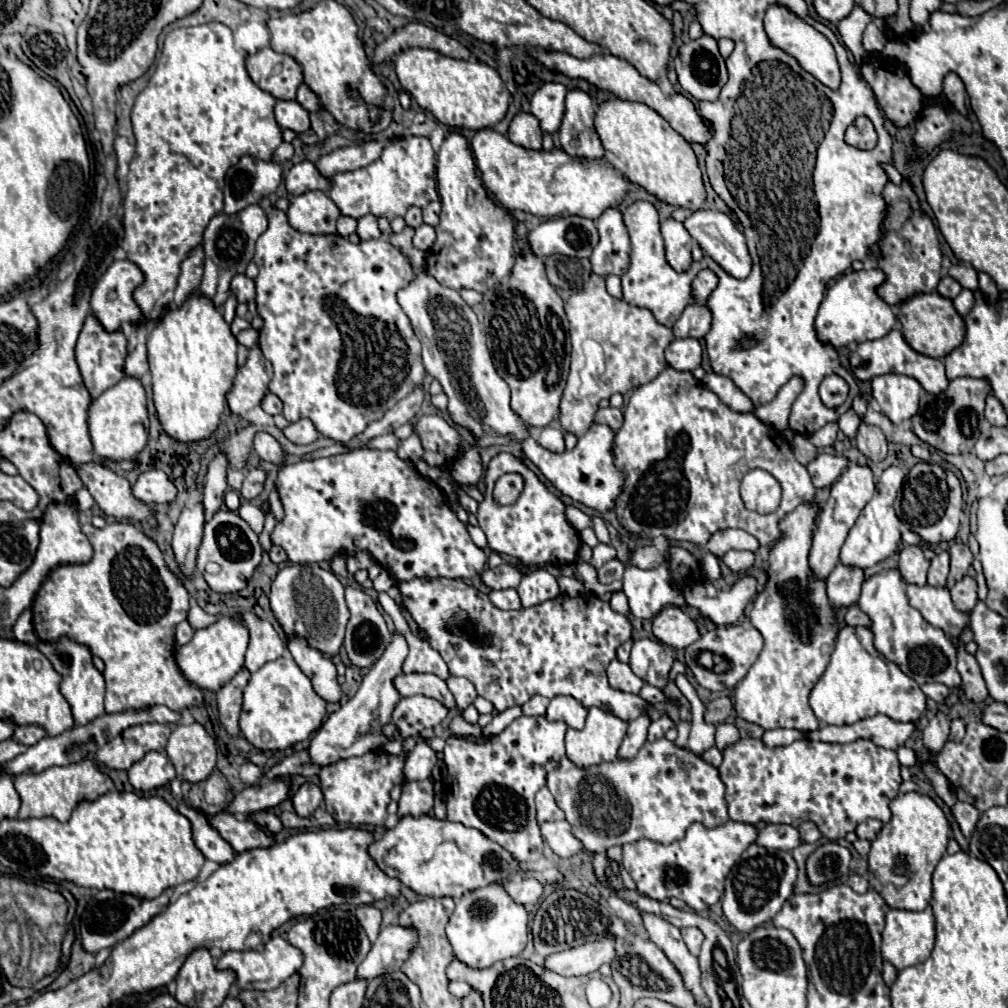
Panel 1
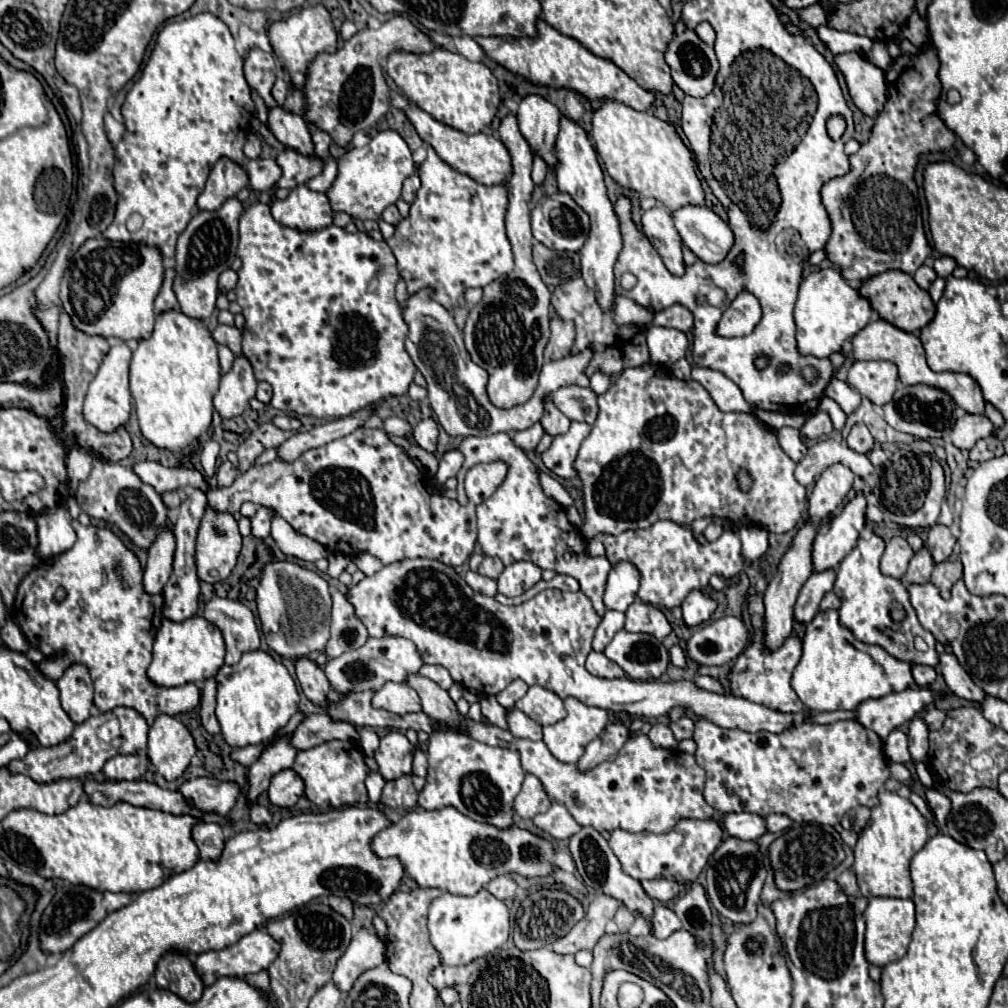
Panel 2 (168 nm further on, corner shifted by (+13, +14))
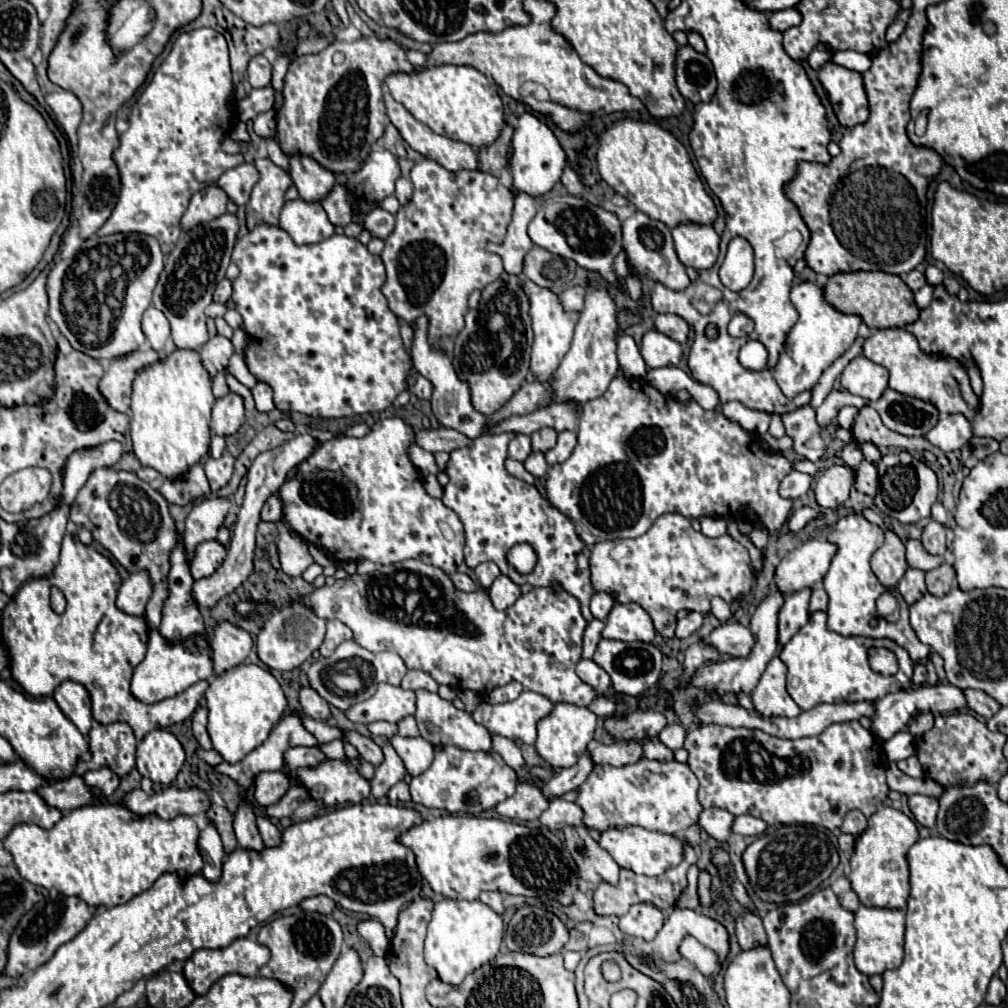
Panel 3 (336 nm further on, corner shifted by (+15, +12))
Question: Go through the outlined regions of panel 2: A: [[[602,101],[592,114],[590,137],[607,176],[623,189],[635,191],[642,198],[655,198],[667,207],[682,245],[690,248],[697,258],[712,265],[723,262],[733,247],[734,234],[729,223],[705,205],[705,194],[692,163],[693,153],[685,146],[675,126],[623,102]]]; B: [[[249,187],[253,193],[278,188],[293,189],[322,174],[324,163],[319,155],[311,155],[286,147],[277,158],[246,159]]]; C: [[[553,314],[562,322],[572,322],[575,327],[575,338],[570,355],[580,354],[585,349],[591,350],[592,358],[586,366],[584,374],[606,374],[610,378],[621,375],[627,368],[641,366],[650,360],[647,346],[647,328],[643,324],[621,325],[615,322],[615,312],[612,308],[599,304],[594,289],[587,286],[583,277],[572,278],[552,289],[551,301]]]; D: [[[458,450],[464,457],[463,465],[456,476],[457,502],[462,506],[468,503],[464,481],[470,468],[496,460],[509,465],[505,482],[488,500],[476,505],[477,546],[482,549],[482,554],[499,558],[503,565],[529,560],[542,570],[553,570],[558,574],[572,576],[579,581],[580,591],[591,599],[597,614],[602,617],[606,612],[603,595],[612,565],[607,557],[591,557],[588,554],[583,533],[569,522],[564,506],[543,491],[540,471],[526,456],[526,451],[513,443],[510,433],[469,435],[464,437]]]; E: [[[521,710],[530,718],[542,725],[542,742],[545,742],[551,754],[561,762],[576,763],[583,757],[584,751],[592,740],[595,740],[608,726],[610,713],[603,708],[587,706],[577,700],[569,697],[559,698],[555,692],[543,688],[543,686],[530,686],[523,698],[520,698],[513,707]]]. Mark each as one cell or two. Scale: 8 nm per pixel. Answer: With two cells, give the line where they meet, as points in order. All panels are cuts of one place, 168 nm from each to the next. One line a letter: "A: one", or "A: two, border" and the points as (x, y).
A: two, border (704, 205), (688, 203), (681, 205), (671, 212)
B: two, border (276, 159), (281, 174), (274, 184), (274, 188)
C: one
D: one
E: two, border (564, 699), (563, 705), (566, 712), (564, 716), (542, 727)

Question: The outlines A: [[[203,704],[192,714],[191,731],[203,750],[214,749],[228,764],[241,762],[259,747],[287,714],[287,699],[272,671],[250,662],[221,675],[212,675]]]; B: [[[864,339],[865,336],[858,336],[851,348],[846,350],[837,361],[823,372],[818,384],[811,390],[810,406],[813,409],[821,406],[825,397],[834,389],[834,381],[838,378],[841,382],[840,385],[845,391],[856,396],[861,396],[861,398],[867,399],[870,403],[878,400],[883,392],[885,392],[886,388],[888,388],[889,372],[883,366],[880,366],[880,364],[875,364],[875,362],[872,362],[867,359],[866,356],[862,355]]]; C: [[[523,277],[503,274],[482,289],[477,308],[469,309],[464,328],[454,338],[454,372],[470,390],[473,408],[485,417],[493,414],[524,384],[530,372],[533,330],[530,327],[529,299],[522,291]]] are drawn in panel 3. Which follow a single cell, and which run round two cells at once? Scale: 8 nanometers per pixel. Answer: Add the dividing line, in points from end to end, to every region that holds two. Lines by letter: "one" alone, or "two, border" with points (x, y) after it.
A: two, border (203, 703), (207, 711), (205, 730), (212, 748)
B: two, border (861, 355), (857, 355), (841, 371), (839, 377)
C: one

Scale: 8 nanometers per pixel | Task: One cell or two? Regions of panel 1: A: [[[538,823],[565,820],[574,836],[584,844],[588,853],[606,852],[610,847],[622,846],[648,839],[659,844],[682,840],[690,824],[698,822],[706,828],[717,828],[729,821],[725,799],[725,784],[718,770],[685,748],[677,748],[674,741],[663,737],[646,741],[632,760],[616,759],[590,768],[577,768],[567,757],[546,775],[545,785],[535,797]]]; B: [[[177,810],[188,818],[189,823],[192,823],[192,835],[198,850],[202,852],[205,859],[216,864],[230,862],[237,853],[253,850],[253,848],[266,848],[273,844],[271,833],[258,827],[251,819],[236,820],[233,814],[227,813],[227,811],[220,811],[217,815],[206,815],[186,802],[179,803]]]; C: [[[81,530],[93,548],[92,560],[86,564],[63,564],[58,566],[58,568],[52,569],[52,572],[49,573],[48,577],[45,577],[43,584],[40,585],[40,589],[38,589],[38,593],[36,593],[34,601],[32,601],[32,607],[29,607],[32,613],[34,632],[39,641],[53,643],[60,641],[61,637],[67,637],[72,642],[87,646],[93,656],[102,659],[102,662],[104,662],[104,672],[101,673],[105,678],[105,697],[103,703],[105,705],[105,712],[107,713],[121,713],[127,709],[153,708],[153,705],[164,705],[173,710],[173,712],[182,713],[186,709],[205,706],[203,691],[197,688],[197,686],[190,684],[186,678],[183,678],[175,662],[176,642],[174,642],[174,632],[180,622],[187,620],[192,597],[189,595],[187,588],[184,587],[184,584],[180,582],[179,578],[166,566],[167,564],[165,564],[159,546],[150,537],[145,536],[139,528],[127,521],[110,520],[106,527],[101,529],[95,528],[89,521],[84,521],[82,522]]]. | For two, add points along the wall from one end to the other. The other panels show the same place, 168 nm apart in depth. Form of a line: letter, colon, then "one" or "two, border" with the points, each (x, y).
A: two, border (545, 784), (553, 800), (563, 811), (565, 818)
B: two, border (207, 815), (207, 821), (236, 853)
C: one

